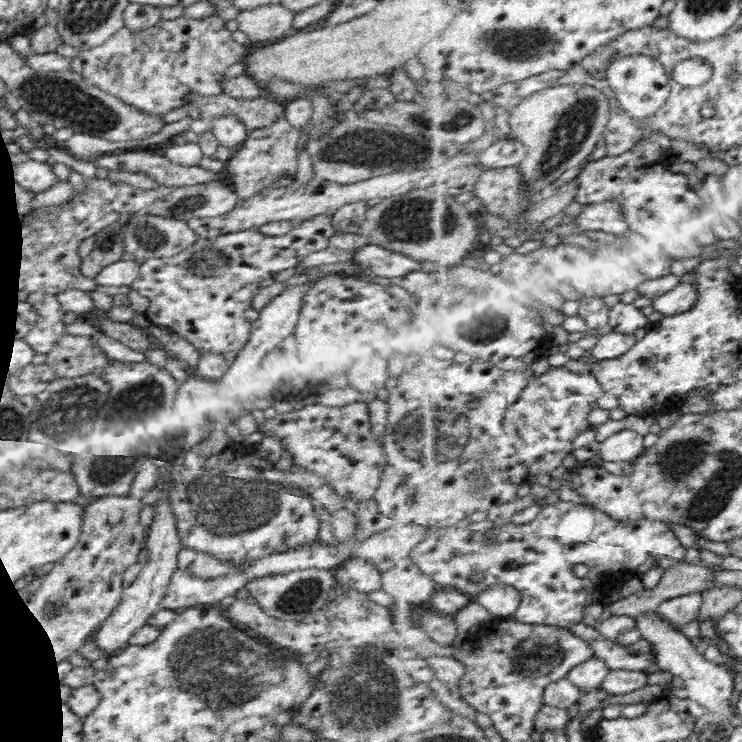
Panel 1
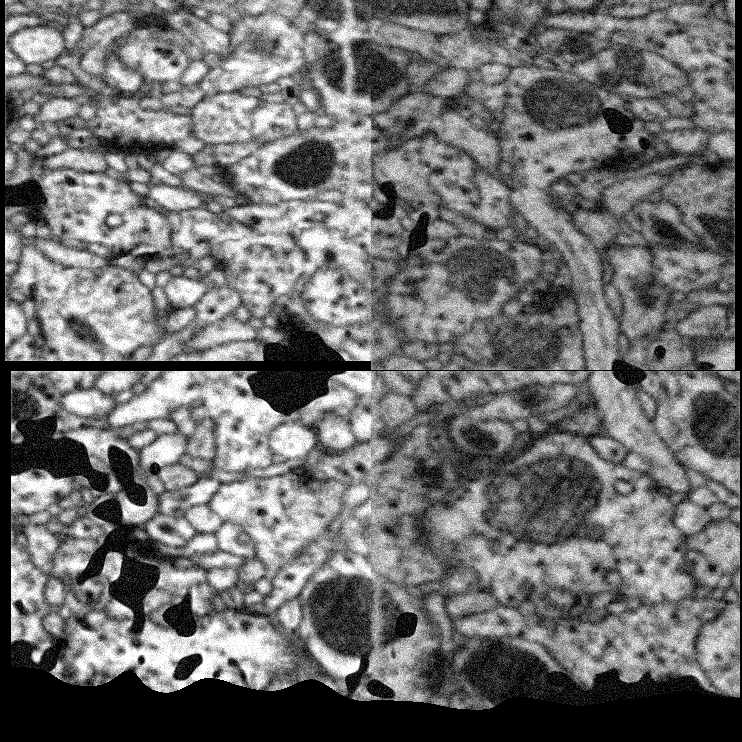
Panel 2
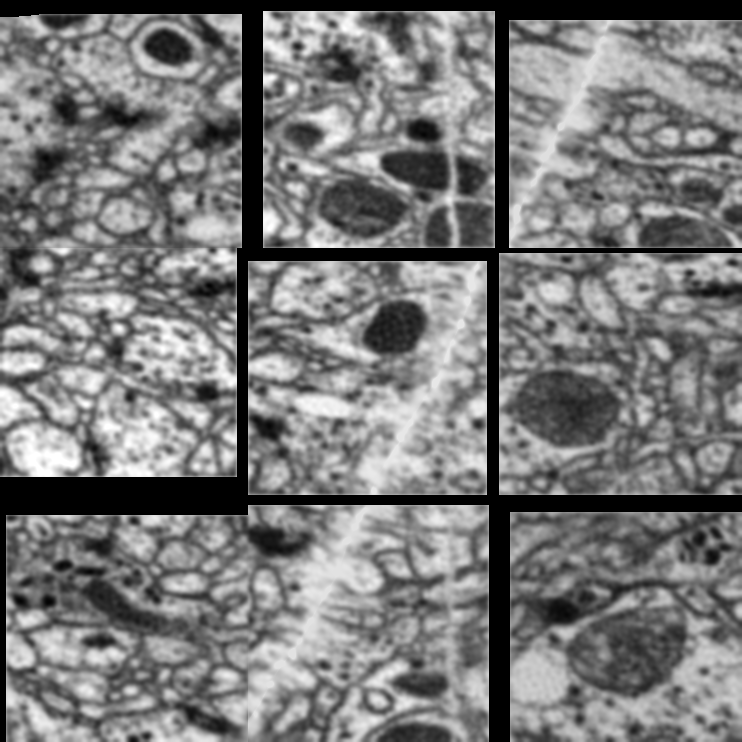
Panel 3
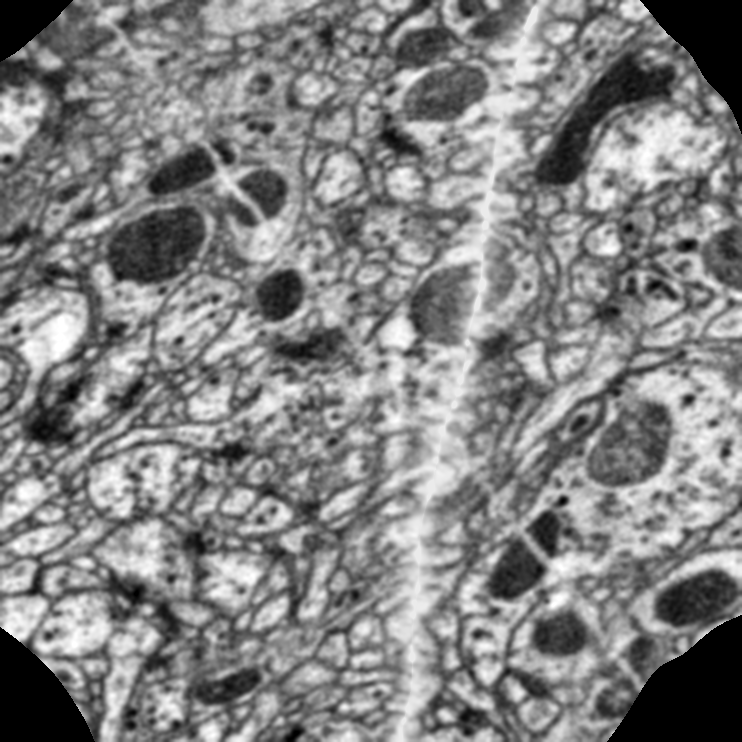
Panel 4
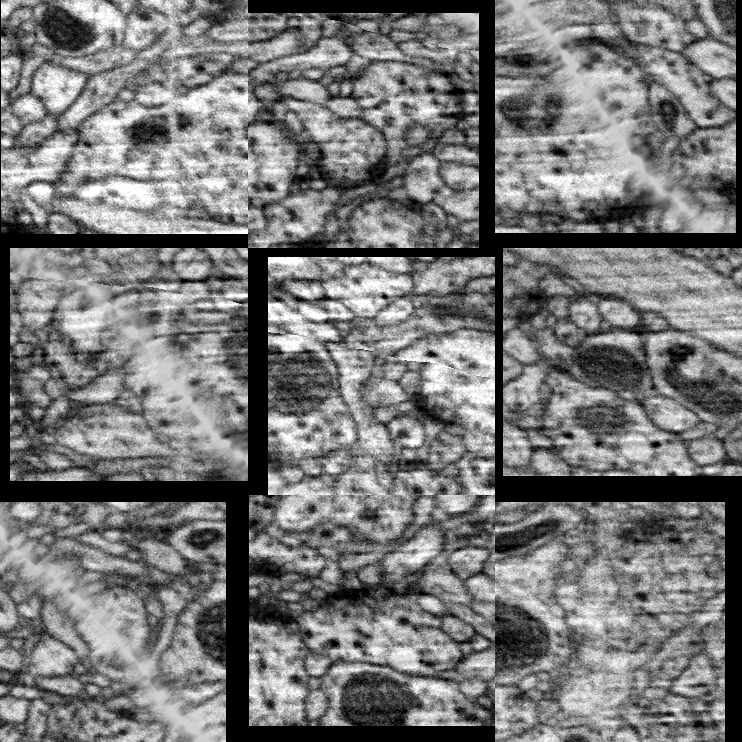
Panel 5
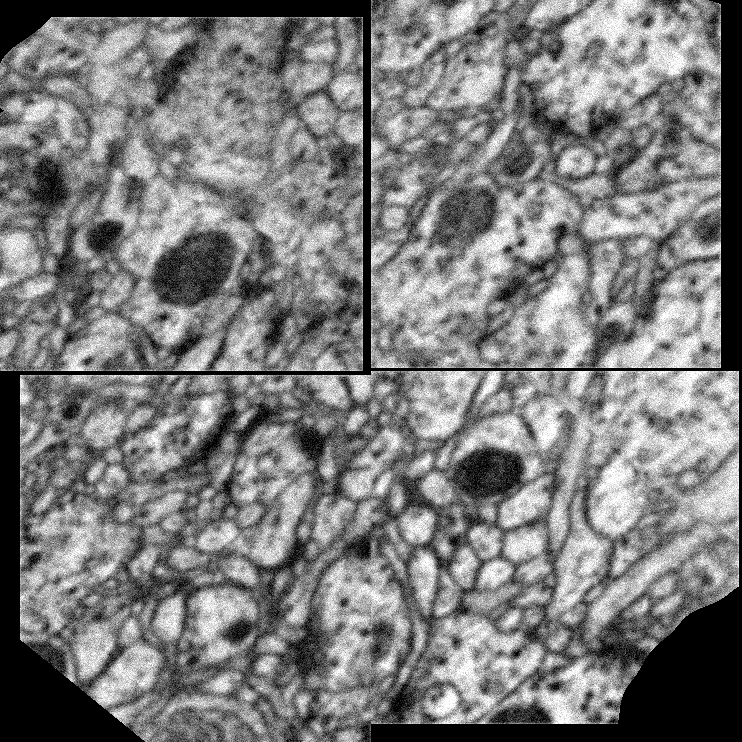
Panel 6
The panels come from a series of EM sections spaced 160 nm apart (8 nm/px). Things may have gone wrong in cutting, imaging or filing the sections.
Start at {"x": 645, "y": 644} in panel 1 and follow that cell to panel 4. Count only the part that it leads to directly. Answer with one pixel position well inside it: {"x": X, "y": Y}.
{"x": 365, "y": 632}

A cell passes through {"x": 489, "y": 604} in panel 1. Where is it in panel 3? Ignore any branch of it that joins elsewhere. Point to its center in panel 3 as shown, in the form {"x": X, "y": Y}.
{"x": 359, "y": 576}

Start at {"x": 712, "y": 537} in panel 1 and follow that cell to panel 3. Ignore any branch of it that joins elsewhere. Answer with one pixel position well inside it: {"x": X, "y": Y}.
{"x": 141, "y": 447}

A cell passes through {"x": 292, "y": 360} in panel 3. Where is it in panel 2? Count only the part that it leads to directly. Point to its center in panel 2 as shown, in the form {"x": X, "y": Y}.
{"x": 173, "y": 199}

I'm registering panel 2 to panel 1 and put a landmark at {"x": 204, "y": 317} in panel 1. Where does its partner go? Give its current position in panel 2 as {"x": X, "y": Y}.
{"x": 574, "y": 159}

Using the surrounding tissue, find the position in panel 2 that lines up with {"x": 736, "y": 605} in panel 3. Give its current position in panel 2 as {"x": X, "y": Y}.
{"x": 638, "y": 454}

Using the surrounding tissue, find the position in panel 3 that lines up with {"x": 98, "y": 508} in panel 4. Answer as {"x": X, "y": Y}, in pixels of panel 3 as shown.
{"x": 124, "y": 358}

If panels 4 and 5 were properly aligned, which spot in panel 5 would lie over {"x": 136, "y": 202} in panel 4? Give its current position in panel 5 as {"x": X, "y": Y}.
{"x": 513, "y": 587}

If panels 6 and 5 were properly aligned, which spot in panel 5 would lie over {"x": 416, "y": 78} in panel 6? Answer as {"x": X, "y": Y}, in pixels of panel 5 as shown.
{"x": 561, "y": 465}

